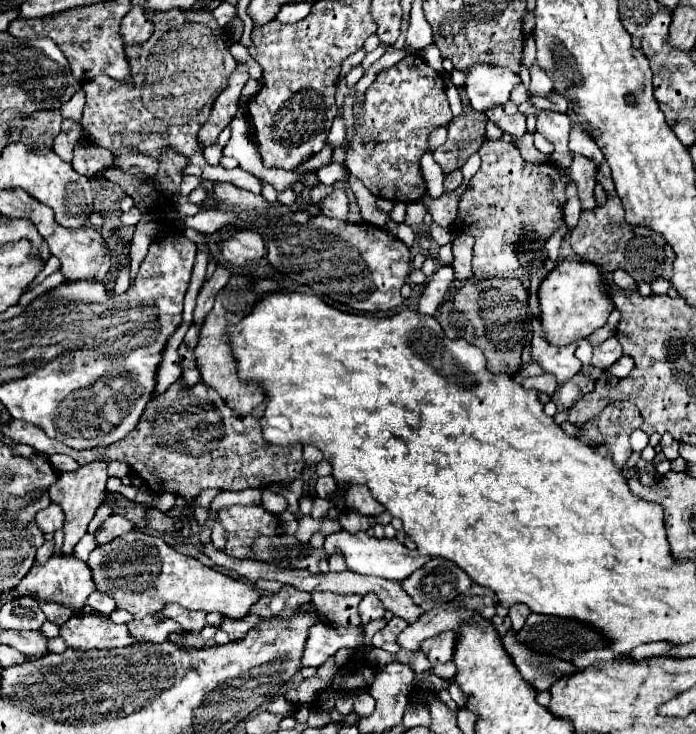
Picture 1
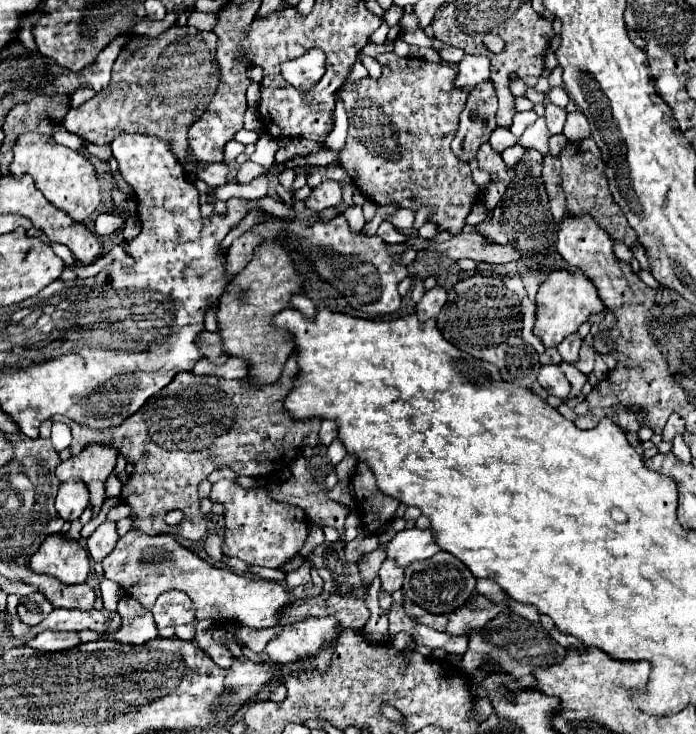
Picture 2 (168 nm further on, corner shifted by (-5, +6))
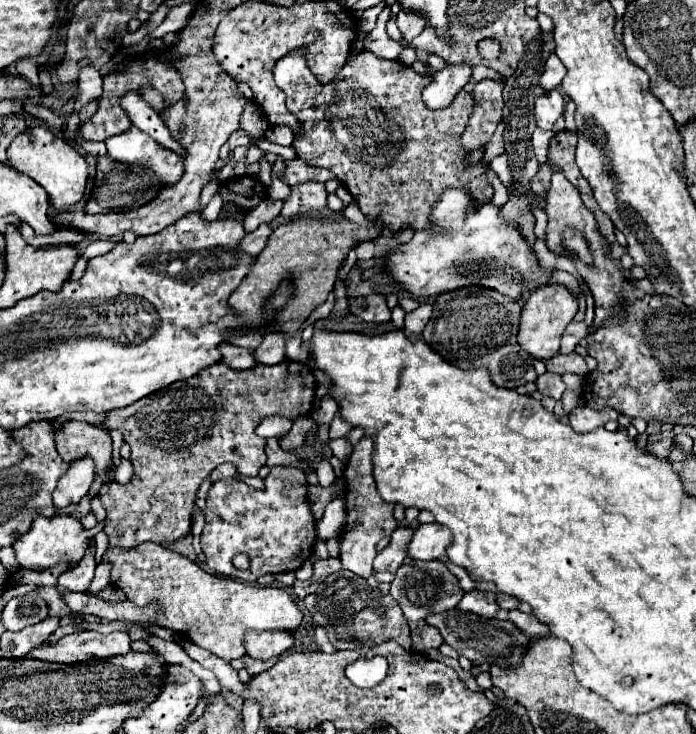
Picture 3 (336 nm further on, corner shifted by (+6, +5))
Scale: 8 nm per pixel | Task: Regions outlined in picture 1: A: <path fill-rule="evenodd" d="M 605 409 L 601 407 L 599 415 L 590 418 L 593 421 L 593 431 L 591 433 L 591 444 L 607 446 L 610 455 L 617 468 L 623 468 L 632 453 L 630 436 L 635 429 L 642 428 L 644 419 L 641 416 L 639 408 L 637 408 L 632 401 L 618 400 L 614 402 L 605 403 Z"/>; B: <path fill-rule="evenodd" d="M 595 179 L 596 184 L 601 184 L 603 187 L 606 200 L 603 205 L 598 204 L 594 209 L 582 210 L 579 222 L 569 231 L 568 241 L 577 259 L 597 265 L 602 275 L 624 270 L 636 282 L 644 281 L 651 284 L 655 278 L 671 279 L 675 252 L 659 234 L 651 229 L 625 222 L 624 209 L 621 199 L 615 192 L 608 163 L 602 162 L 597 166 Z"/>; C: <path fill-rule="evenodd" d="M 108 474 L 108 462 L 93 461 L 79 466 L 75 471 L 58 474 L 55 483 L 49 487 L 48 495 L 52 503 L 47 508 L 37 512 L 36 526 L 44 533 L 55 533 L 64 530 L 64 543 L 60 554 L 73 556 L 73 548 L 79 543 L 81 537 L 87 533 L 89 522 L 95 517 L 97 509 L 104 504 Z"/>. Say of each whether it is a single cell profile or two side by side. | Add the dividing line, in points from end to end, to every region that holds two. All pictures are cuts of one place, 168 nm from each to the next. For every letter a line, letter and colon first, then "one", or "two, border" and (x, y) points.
A: one
B: one
C: two, border (52, 502), (55, 502), (62, 509), (62, 528)

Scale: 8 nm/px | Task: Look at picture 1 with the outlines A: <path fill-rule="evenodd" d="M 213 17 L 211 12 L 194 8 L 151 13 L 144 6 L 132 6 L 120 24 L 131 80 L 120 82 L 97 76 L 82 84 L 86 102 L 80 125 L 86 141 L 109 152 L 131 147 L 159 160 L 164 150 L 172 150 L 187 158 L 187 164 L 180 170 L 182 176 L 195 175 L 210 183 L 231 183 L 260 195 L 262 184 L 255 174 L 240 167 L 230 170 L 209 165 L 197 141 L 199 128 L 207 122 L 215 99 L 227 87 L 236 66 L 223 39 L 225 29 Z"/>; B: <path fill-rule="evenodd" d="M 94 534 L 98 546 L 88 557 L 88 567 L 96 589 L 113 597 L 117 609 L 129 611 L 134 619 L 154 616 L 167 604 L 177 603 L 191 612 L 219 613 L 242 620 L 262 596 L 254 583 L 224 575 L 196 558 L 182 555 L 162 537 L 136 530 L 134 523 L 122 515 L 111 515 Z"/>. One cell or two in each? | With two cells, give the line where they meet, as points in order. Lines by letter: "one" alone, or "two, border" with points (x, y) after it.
A: two, border (151, 13), (150, 17), (153, 24), (151, 34), (142, 42), (126, 44)
B: two, border (135, 529), (133, 528), (123, 535), (115, 537), (109, 543), (98, 546)

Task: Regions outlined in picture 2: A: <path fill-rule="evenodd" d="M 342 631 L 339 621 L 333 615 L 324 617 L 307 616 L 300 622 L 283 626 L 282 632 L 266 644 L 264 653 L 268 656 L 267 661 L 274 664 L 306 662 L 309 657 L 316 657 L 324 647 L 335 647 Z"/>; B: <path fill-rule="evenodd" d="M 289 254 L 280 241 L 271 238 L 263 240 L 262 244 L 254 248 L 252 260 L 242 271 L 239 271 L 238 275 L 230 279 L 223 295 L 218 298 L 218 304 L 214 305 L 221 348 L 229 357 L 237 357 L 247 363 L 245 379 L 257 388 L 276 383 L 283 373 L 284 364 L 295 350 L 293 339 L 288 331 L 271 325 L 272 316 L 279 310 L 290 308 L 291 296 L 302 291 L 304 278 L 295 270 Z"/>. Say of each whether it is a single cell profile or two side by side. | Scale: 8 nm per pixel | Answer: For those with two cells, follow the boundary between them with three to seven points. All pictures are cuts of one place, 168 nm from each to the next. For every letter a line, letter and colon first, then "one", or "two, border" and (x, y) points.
A: one
B: one

